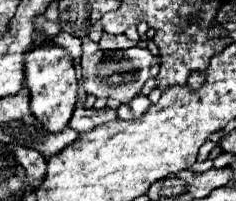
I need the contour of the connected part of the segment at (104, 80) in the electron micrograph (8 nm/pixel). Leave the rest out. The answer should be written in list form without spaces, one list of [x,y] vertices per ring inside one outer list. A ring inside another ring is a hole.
[[[89,38],[83,40],[83,58],[81,58],[81,76],[83,88],[87,94],[115,98],[121,104],[129,104],[137,94],[141,94],[143,84],[149,78],[153,54],[147,48],[127,48],[127,50],[99,50]]]

